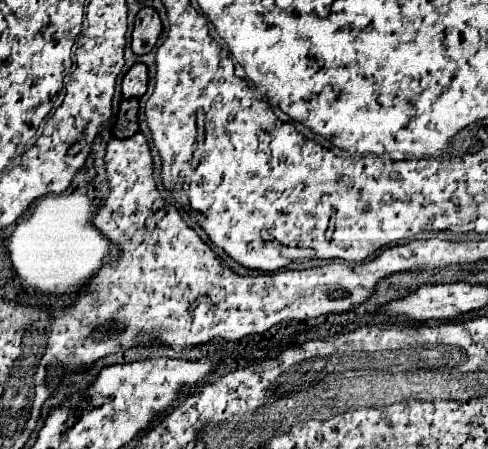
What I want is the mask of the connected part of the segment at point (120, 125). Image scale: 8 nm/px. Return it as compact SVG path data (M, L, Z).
M135 97L133 99L123 99L121 105L119 105L113 135L115 137L129 137L129 135L137 133L139 131L137 113L139 113L139 99L135 99Z

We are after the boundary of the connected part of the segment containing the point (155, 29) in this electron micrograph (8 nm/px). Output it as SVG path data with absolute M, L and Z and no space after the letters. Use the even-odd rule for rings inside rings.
M143 7L135 17L135 29L131 35L133 37L133 43L131 43L133 53L135 55L149 53L155 47L161 31L163 31L163 25L161 25L161 17L159 17L157 9Z

